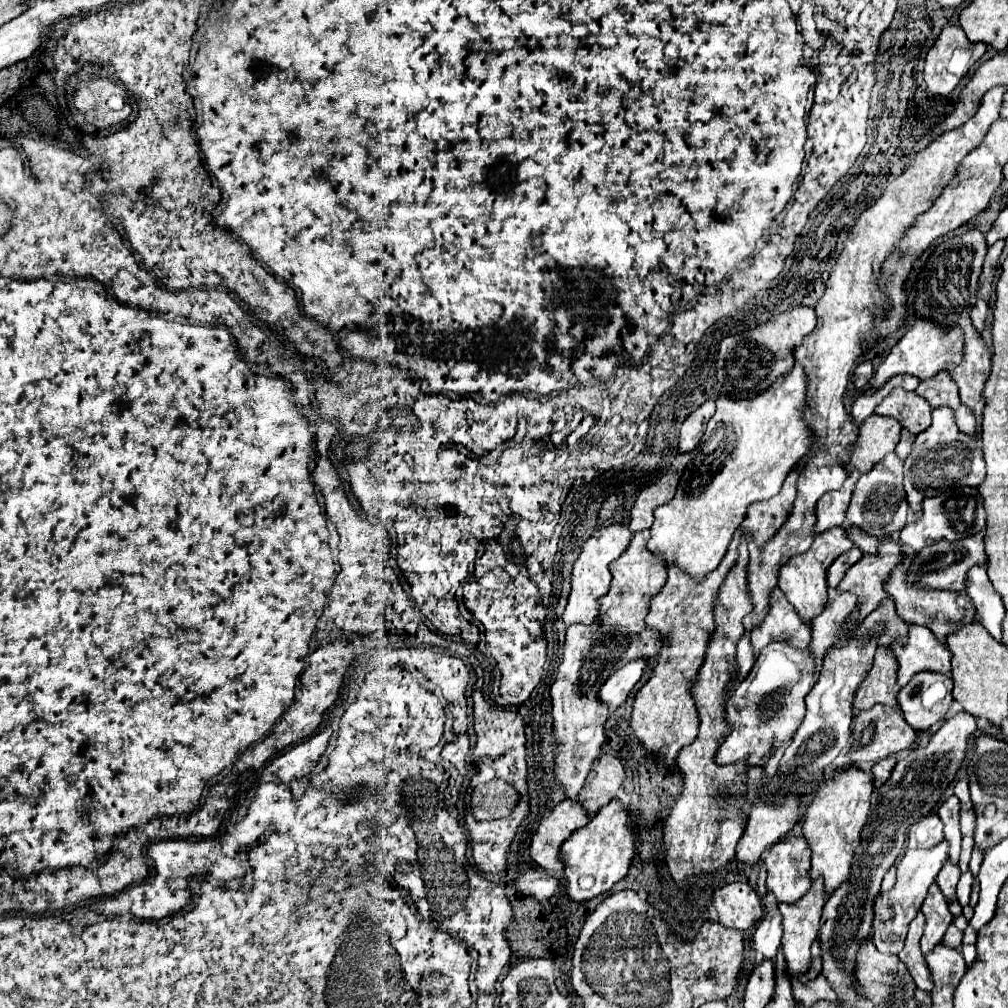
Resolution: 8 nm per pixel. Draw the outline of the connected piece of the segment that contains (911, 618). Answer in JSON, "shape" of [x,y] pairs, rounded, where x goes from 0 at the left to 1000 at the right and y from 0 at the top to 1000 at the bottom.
{"shape":[[[898,551],[896,559],[892,563],[888,563],[888,568],[878,578],[880,588],[888,594],[890,610],[898,618],[918,620],[918,622],[922,622],[926,626],[926,630],[932,636],[938,636],[949,624],[969,616],[969,604],[967,604],[965,596],[959,592],[959,588],[924,588],[924,586],[918,586],[918,584],[908,584],[908,580],[900,580],[898,578],[898,566],[900,566],[902,559],[904,559],[904,551]]]}

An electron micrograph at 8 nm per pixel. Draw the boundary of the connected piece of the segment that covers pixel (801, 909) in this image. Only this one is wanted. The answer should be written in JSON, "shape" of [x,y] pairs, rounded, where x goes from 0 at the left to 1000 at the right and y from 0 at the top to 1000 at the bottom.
{"shape":[[[807,874],[805,882],[801,884],[801,890],[793,894],[793,898],[773,898],[773,904],[777,908],[777,932],[775,932],[775,943],[779,947],[781,955],[781,967],[783,969],[793,969],[799,967],[803,961],[803,939],[813,928],[814,920],[814,904],[818,898],[818,888],[816,888],[816,874]]]}

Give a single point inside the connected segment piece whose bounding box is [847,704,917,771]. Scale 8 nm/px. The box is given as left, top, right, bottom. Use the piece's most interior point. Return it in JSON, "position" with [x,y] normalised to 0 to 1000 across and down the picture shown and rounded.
{"position":[885,728]}

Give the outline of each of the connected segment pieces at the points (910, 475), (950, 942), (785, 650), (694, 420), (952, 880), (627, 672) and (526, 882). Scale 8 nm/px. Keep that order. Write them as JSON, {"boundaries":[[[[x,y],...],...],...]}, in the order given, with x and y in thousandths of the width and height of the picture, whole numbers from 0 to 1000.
{"boundaries":[[[[930,404],[926,406],[926,420],[924,424],[920,424],[916,430],[912,430],[906,438],[906,447],[904,451],[898,455],[898,487],[900,487],[900,497],[904,507],[912,509],[912,497],[916,497],[918,493],[926,493],[928,489],[936,489],[943,483],[971,483],[977,475],[977,457],[975,457],[975,449],[973,449],[973,438],[971,432],[959,432],[955,430],[949,420],[947,420],[947,412],[941,404]]],[[[943,916],[941,922],[939,922],[939,926],[938,926],[938,930],[936,930],[936,938],[951,941],[951,939],[953,939],[953,932],[955,932],[955,924],[951,924],[951,922]]],[[[767,636],[751,652],[747,664],[729,684],[719,699],[723,727],[711,743],[709,757],[723,759],[739,755],[741,761],[759,761],[761,755],[779,741],[799,707],[799,691],[805,688],[811,670],[811,656],[801,644],[789,644],[781,636]]],[[[703,396],[678,418],[678,424],[674,430],[674,447],[676,449],[689,445],[689,441],[693,439],[693,436],[697,432],[697,422],[701,422],[701,418],[707,414],[707,410],[709,410],[709,398]]],[[[939,854],[939,856],[936,858],[936,862],[932,864],[932,868],[930,868],[930,878],[932,878],[932,882],[936,884],[936,890],[939,892],[939,898],[941,898],[941,904],[945,906],[945,910],[951,910],[951,908],[953,908],[953,902],[955,902],[955,900],[951,898],[949,890],[947,890],[947,878],[949,878],[949,874],[951,874],[951,868],[953,868],[951,860],[945,858],[943,854]]],[[[630,654],[626,658],[622,658],[620,662],[616,662],[614,666],[610,666],[594,684],[592,693],[602,699],[606,705],[610,705],[616,697],[620,697],[622,689],[626,688],[626,684],[630,682],[630,678],[636,674],[638,670],[638,662],[640,662],[640,654]]],[[[525,862],[519,868],[515,868],[507,878],[515,888],[527,888],[533,894],[539,894],[551,888],[555,874],[543,868],[539,862]]]]}

